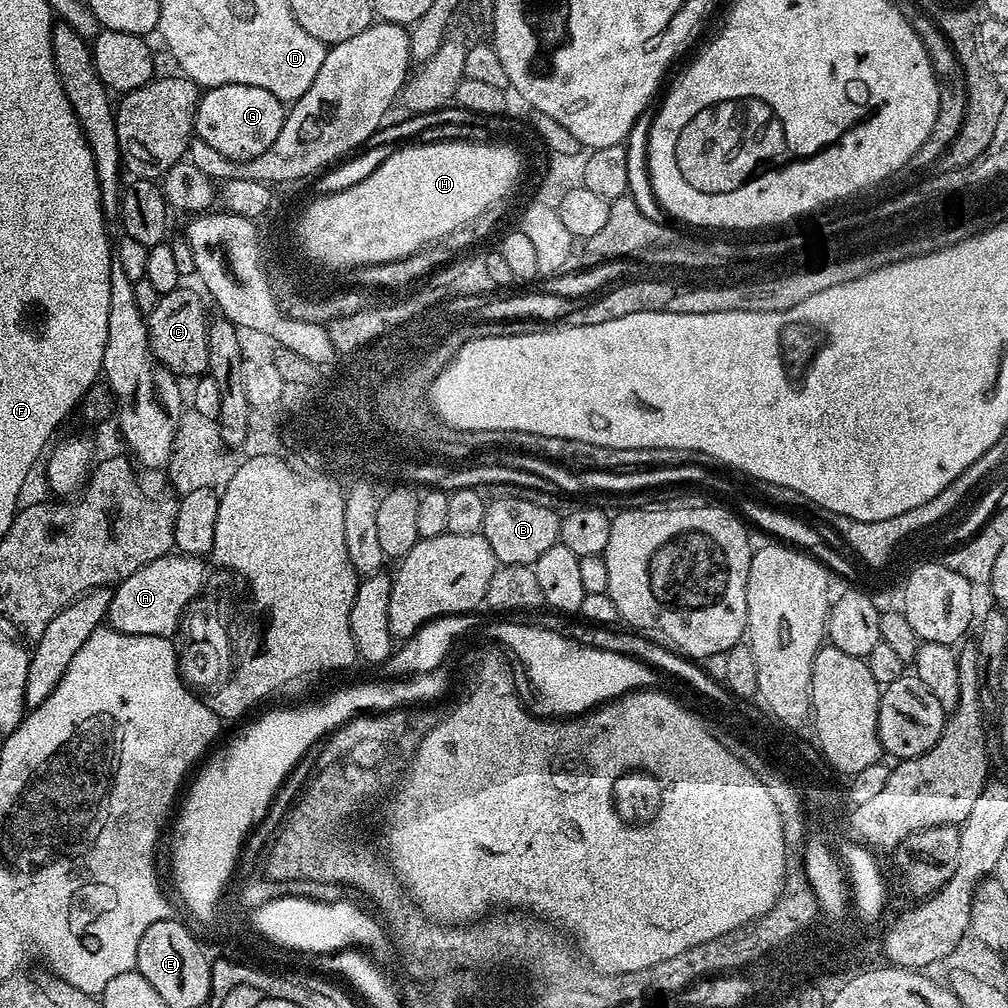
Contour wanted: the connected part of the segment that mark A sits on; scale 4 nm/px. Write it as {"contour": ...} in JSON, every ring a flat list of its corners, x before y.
{"contour":[[169,554,134,570,134,574,130,574,130,578,121,580,119,584,115,585,106,617,107,623,117,632,135,636,171,637,179,629,180,619,183,618,189,605,201,595,198,585,200,585,200,575,205,569,206,564,201,557]]}

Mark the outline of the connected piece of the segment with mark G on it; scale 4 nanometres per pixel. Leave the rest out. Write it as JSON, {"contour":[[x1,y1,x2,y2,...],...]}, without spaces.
{"contour":[[223,84,207,89,196,108,195,135,218,153,234,160,252,160,266,151,282,128,285,105,262,86]]}

